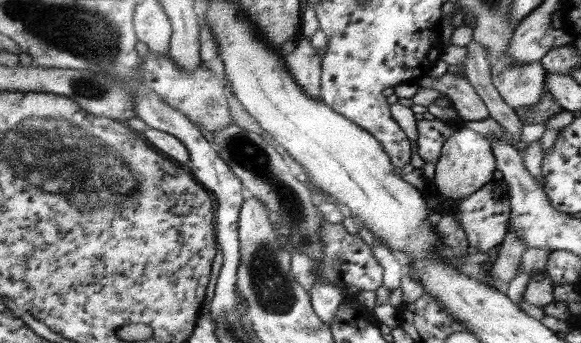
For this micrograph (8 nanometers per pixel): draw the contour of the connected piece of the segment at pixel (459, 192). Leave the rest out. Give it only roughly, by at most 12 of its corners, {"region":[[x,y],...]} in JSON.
{"region":[[464,125],[435,165],[435,194],[453,203],[494,180],[489,140]]}

